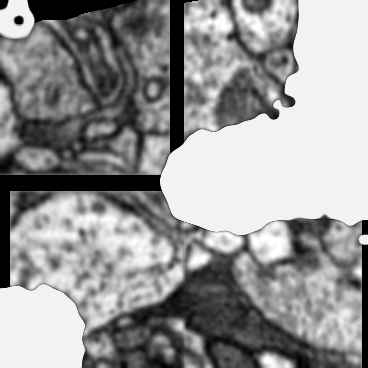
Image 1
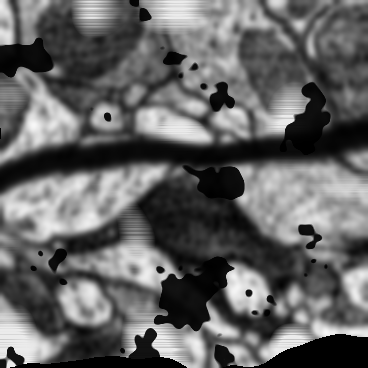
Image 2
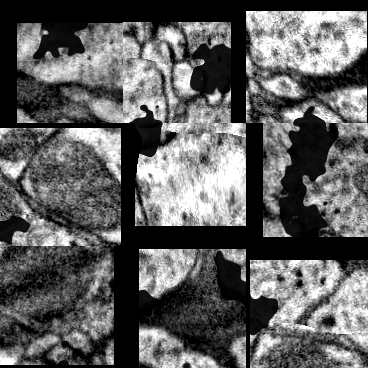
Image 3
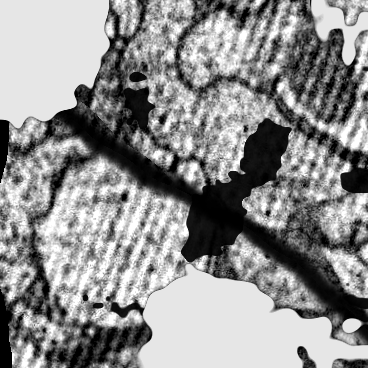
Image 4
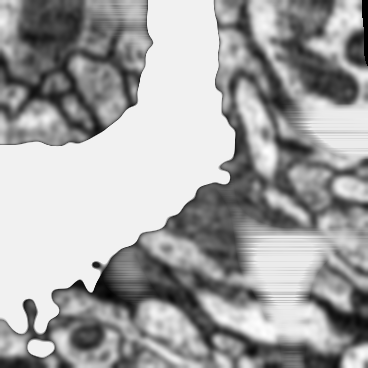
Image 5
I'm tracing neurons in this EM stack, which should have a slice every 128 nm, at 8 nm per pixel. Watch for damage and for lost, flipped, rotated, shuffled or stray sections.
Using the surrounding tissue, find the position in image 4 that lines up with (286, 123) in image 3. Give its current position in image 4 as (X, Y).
(159, 50)

